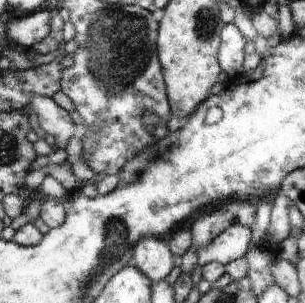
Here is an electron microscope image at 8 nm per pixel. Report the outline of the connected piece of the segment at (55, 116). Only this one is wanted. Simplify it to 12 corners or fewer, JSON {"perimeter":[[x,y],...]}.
{"perimeter":[[33,95],[27,108],[57,149],[80,132],[52,97]]}

